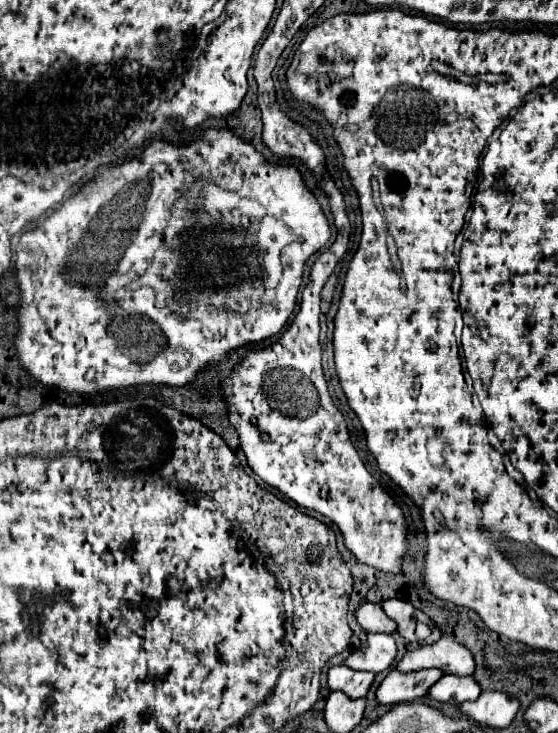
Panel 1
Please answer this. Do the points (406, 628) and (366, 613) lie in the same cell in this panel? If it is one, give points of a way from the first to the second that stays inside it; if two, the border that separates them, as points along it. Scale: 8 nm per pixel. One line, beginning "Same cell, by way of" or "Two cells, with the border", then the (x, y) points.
Two cells, with the border (382, 604), (385, 614), (387, 614), (389, 618), (392, 618), (397, 623), (396, 632)

